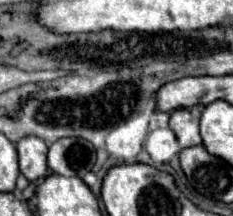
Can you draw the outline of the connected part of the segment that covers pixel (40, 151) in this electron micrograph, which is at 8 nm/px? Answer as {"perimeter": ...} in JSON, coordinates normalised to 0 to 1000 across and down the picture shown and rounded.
{"perimeter":[[[112,630],[69,667],[77,694],[77,750],[86,750],[86,796],[129,833],[163,833],[189,824],[206,796],[197,769],[197,704],[206,676],[189,648],[155,639],[155,630]]]}

